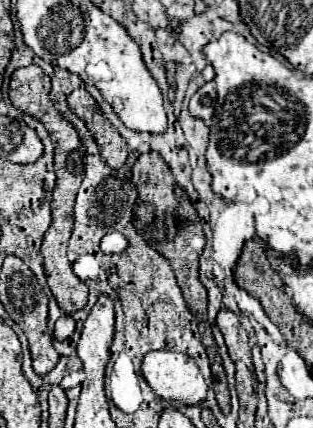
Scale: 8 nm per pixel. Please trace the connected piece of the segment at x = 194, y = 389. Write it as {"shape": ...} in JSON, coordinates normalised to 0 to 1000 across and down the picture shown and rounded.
{"shape":[[[479,820],[454,843],[454,881],[486,904],[486,914],[518,932],[562,932],[594,946],[633,946],[658,932],[665,900],[626,853],[626,843],[588,825],[562,820]]]}

